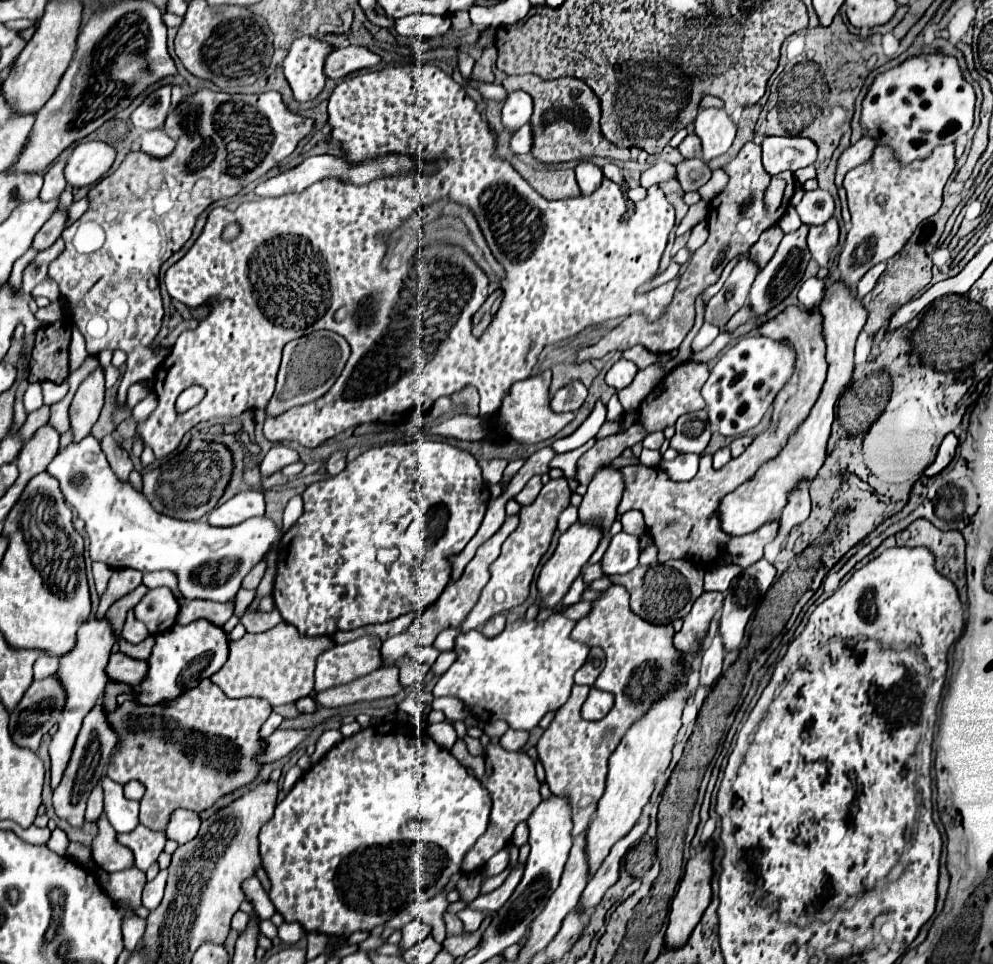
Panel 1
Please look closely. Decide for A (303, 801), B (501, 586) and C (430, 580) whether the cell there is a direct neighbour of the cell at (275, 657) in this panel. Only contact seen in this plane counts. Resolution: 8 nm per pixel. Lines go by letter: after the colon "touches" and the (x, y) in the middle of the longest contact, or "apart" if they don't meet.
A: apart
B: apart
C: touches (303, 633)

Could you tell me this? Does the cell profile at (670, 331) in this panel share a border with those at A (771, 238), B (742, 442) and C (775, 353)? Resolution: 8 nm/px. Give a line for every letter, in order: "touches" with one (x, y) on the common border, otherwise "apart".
A: touches (760, 236)
B: apart
C: apart

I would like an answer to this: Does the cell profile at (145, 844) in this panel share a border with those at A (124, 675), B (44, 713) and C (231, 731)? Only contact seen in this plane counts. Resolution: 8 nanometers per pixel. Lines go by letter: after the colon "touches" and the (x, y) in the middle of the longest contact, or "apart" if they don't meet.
A: apart
B: apart
C: touches (150, 828)

